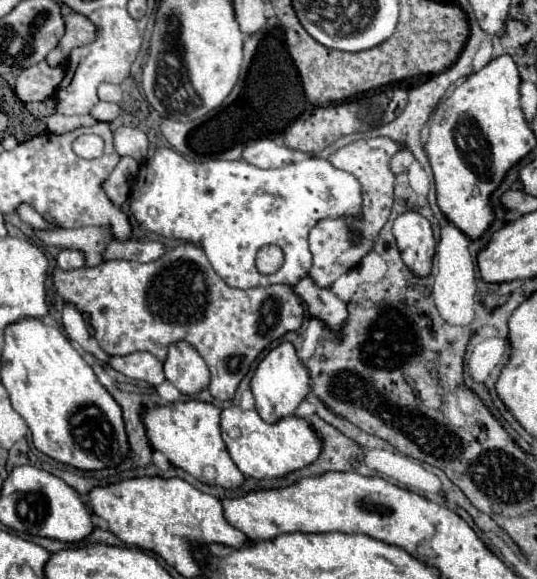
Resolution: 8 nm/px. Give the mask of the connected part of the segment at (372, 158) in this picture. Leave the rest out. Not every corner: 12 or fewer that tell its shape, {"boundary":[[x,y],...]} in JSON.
{"boundary":[[389,137],[349,143],[329,157],[363,187],[363,217],[311,229],[309,277],[331,287],[371,251],[391,213]]}

